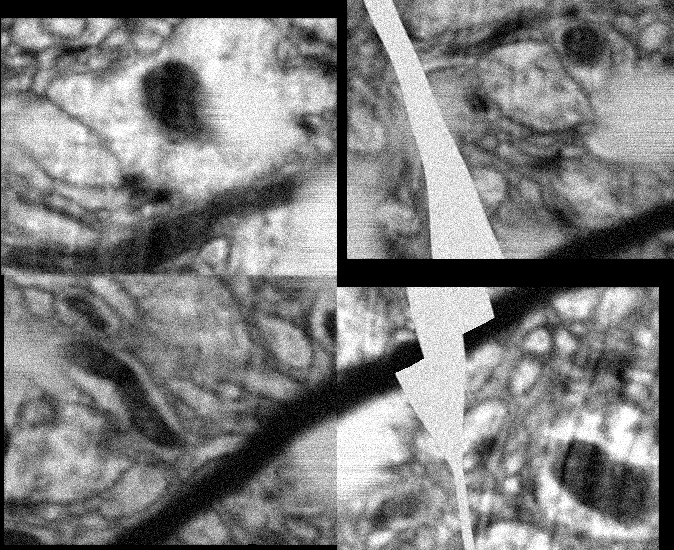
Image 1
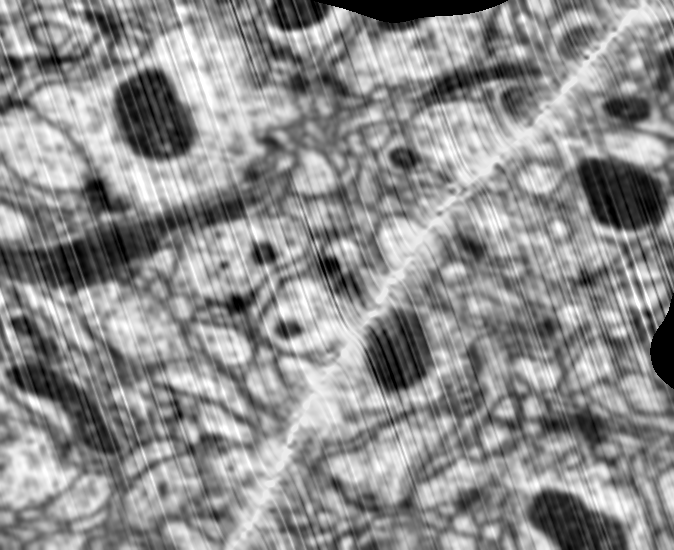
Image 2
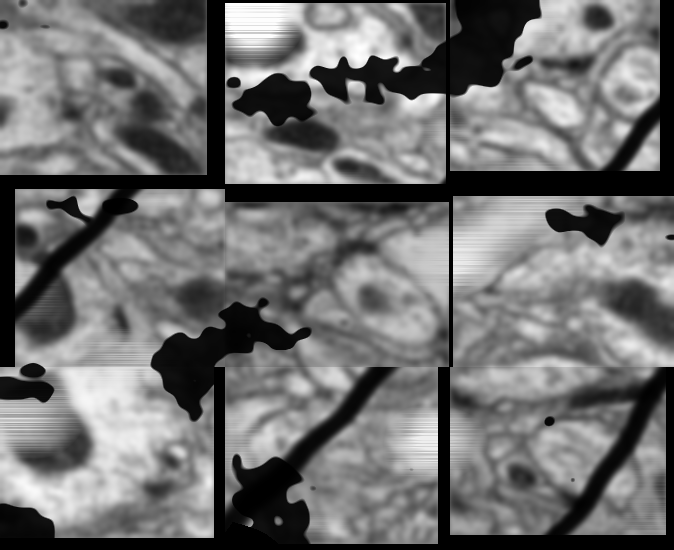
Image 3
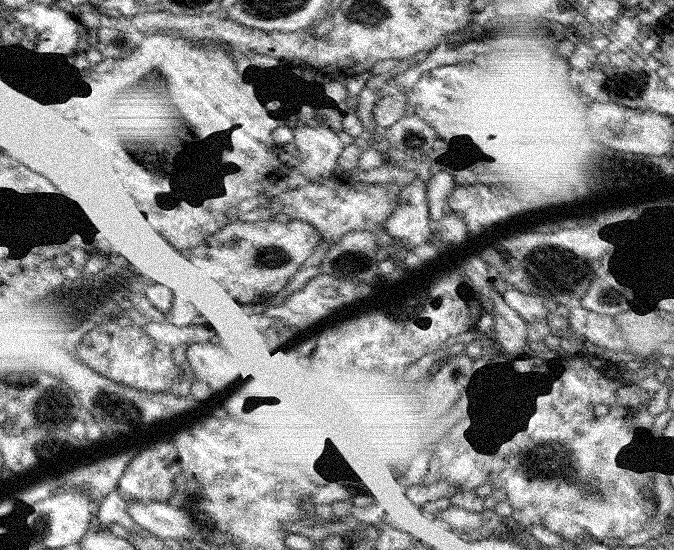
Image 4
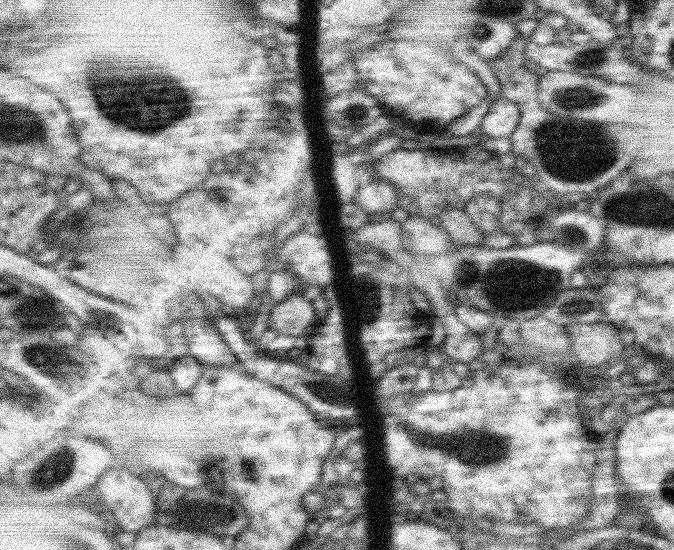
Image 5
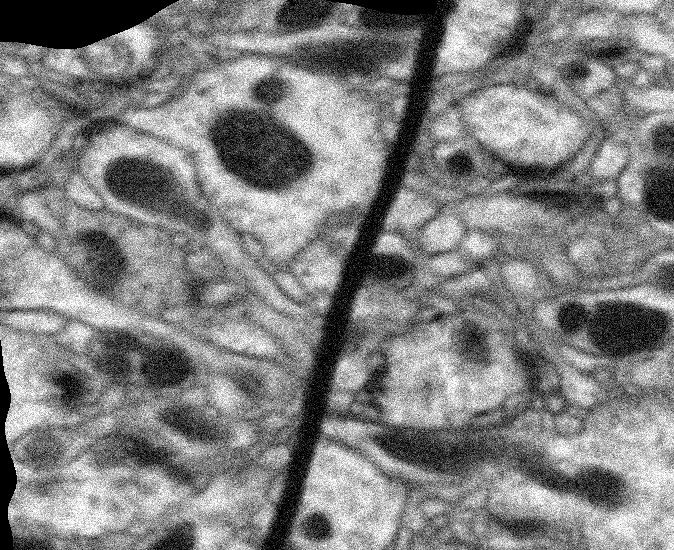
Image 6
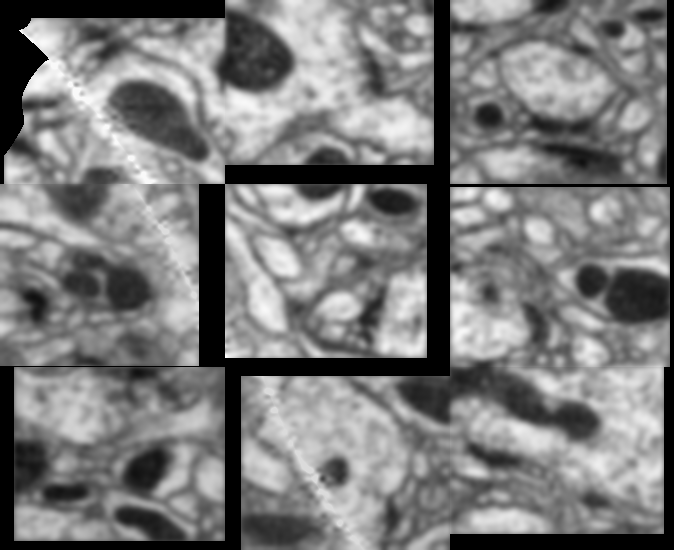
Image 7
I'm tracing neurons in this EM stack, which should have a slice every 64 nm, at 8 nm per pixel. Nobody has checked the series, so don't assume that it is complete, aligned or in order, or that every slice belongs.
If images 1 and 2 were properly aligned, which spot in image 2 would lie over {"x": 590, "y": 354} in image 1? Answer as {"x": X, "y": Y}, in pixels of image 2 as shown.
{"x": 560, "y": 418}

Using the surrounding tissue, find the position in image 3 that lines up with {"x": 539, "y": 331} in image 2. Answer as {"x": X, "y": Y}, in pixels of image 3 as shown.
{"x": 190, "y": 297}

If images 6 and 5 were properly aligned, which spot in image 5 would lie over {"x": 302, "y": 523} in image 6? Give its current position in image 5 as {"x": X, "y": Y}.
{"x": 234, "y": 468}

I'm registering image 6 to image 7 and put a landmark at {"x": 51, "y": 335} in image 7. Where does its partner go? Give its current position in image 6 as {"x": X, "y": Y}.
{"x": 87, "y": 417}

